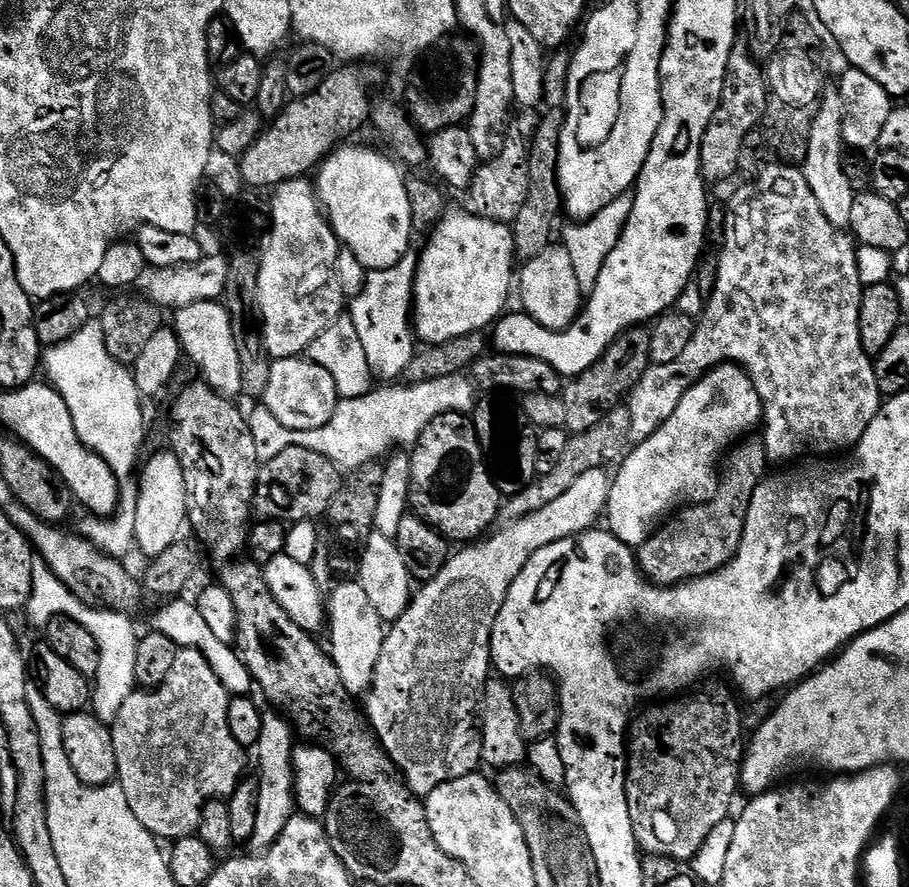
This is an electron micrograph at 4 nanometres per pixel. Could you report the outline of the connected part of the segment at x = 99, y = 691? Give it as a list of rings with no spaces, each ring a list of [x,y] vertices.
[[[43,562],[33,563],[30,568],[30,595],[26,605],[27,612],[28,620],[32,624],[45,626],[56,616],[66,616],[78,621],[93,635],[97,643],[99,668],[92,687],[90,708],[102,723],[111,726],[118,718],[118,710],[122,710],[122,702],[126,702],[126,698],[137,687],[134,667],[139,637],[131,620],[120,613],[123,611],[89,606],[80,597],[74,595]]]

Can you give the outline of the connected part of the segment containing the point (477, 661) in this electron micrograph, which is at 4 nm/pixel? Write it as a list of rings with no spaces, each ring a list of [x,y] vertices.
[[[605,469],[586,470],[586,474],[582,474],[582,478],[578,478],[570,490],[566,490],[566,494],[550,502],[550,506],[542,506],[542,510],[521,520],[505,523],[501,532],[493,531],[487,538],[461,547],[464,548],[461,552],[453,551],[439,574],[427,581],[421,587],[424,588],[421,592],[419,589],[411,597],[408,609],[387,629],[372,686],[366,693],[362,708],[381,748],[398,772],[400,768],[399,775],[413,796],[431,797],[438,786],[454,778],[471,776],[479,769],[476,767],[481,767],[483,734],[478,713],[482,708],[484,687],[493,671],[490,642],[502,602],[506,602],[506,594],[514,578],[522,574],[526,562],[530,562],[530,558],[542,550],[542,546],[587,532],[599,516],[601,519],[605,515],[611,489],[612,481]]]

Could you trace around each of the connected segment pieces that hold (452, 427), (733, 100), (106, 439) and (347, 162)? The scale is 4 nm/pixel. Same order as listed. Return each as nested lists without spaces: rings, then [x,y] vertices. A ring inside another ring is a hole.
[[[465,413],[438,414],[438,418],[434,418],[430,426],[426,426],[426,430],[422,430],[422,434],[417,438],[410,452],[410,459],[412,465],[408,471],[406,499],[412,503],[411,511],[421,516],[431,528],[436,528],[443,536],[448,537],[449,541],[472,542],[483,537],[493,527],[492,523],[497,523],[502,497],[484,451],[480,448],[475,423]]]
[[[737,42],[730,50],[730,62],[726,62],[726,78],[720,105],[718,110],[714,110],[714,118],[710,118],[710,126],[706,126],[706,134],[702,134],[700,172],[709,185],[720,184],[737,175],[742,142],[748,132],[757,131],[768,108],[769,99],[770,89],[761,61],[753,58],[747,43]]]
[[[89,322],[66,342],[51,345],[43,353],[42,372],[48,375],[47,383],[65,399],[74,422],[74,430],[81,442],[109,464],[110,470],[116,475],[121,485],[126,486],[131,480],[133,483],[134,473],[138,468],[136,458],[140,452],[140,443],[144,440],[144,412],[140,409],[142,397],[136,389],[133,373],[125,365],[119,364],[115,356],[110,354],[110,350],[106,350],[100,323]]]
[[[345,143],[324,157],[314,176],[316,198],[328,217],[332,233],[343,247],[350,249],[358,262],[362,262],[364,269],[386,270],[410,252],[408,243],[414,239],[404,185],[406,176],[399,172],[397,161],[383,151],[359,148],[352,143]]]

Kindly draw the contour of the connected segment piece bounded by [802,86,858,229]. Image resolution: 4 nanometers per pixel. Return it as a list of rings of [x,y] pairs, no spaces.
[[[825,87],[822,99],[815,109],[810,126],[808,149],[802,161],[802,171],[806,182],[814,190],[814,198],[818,198],[818,206],[822,206],[822,214],[830,218],[835,228],[847,229],[850,222],[850,210],[854,206],[857,189],[852,189],[848,181],[848,172],[844,169],[844,152],[846,145],[842,134],[842,118],[844,117],[844,100],[840,97],[839,87]]]

